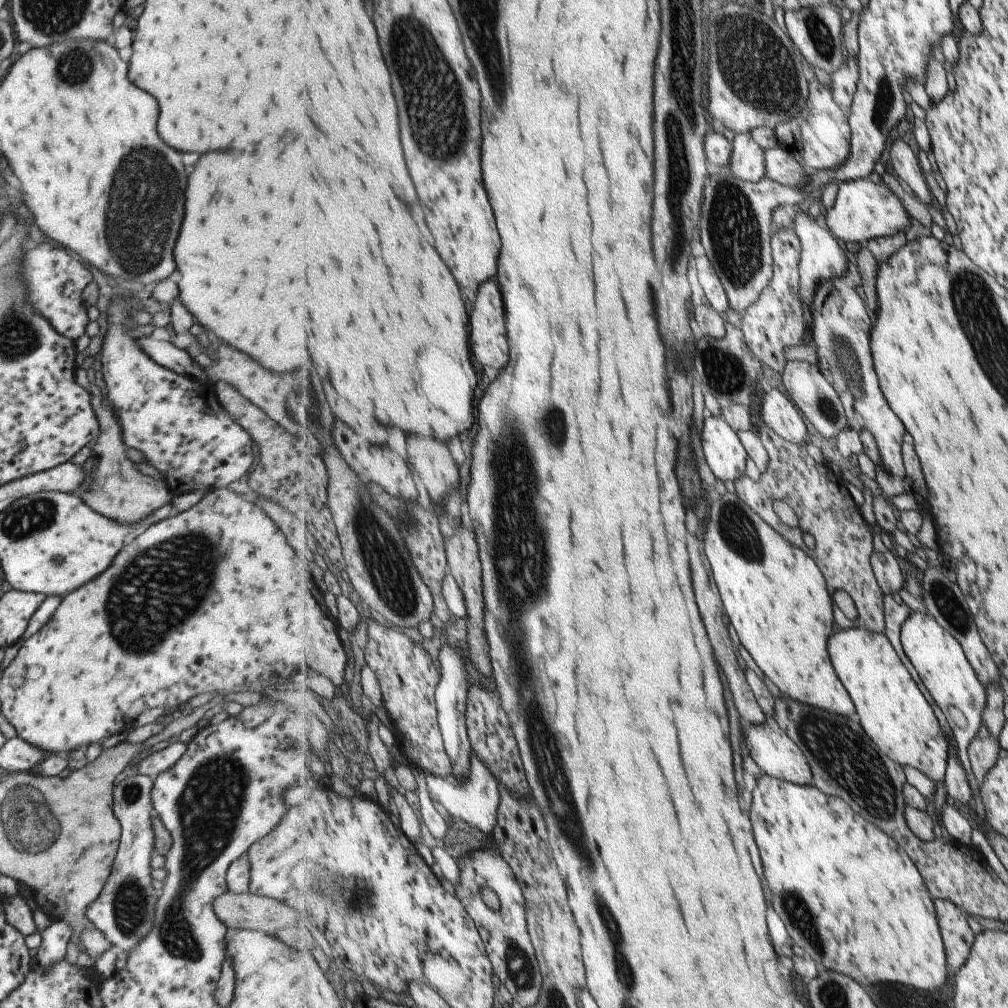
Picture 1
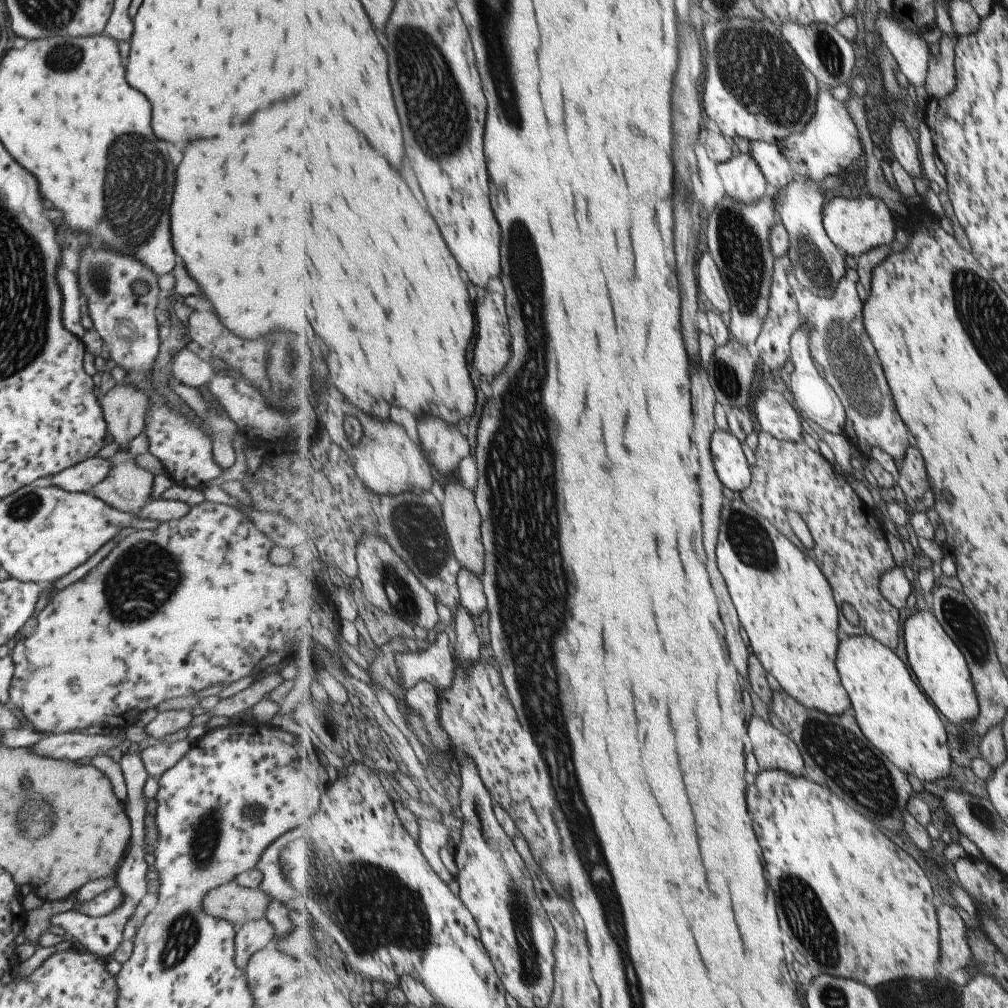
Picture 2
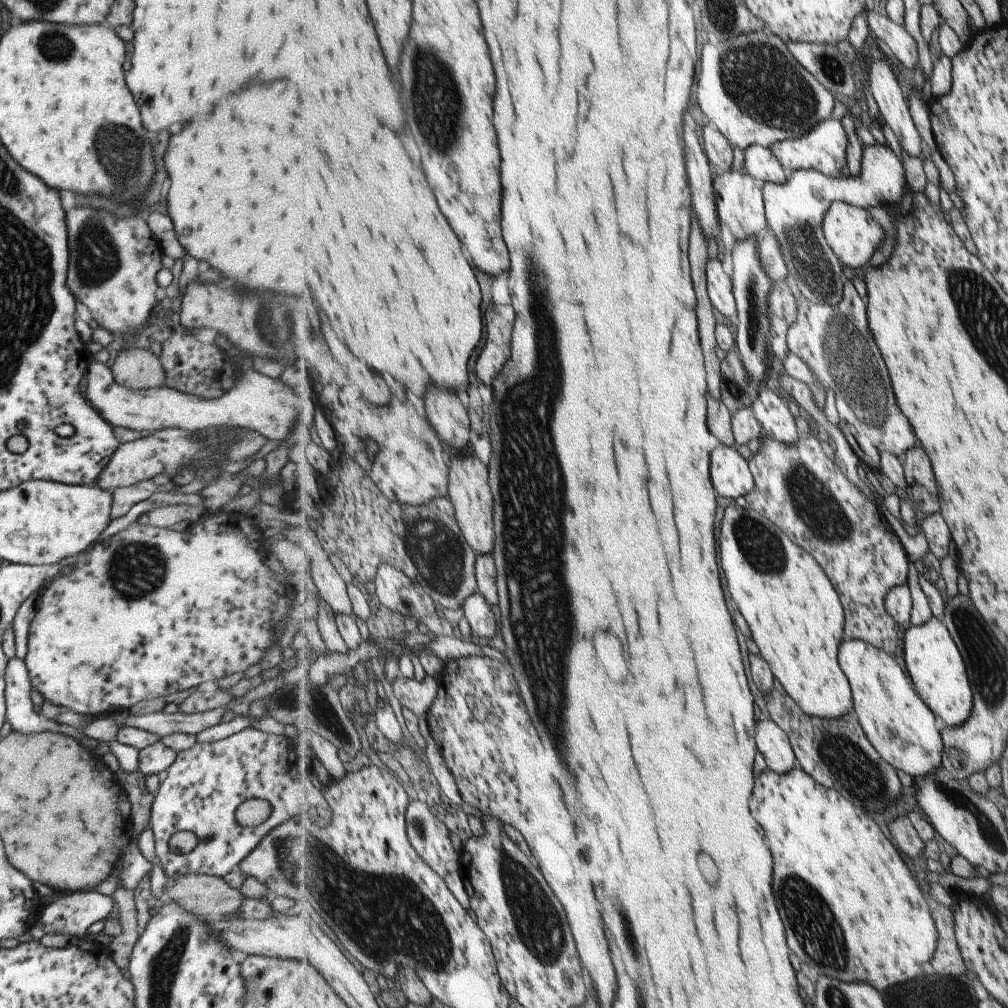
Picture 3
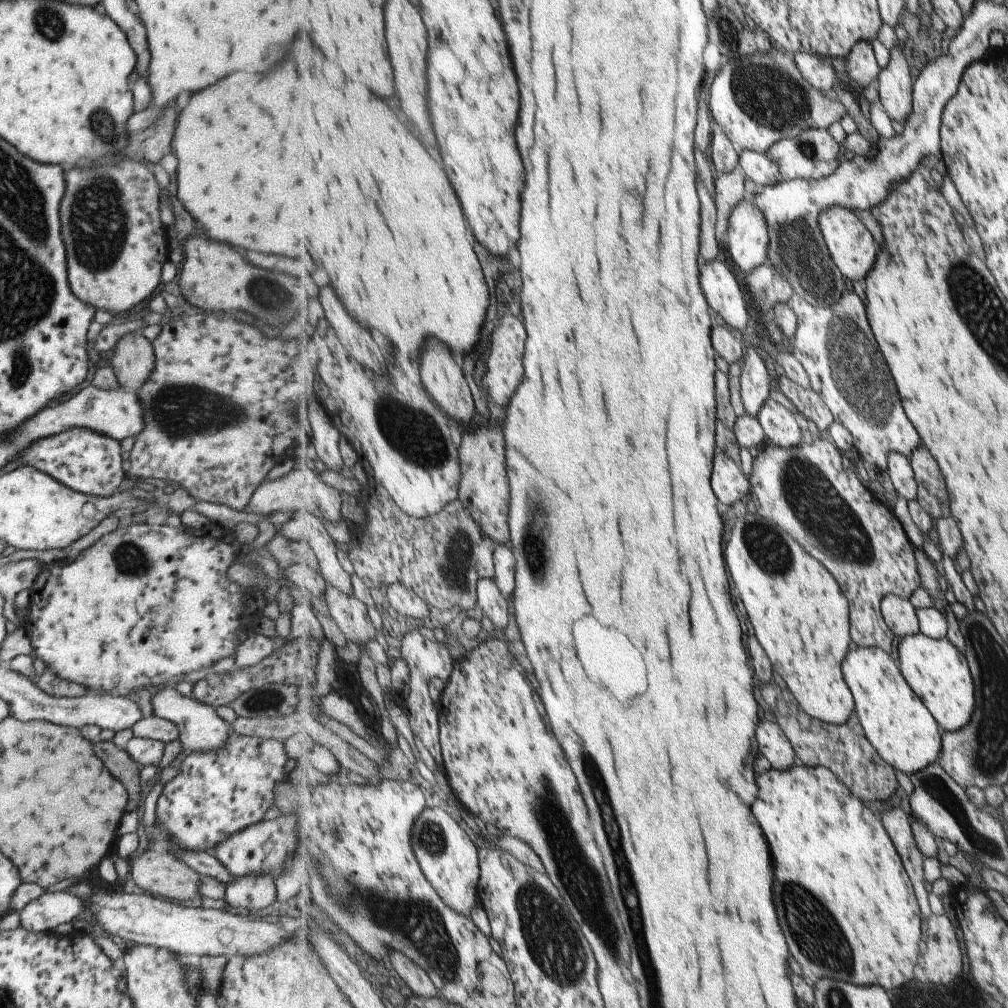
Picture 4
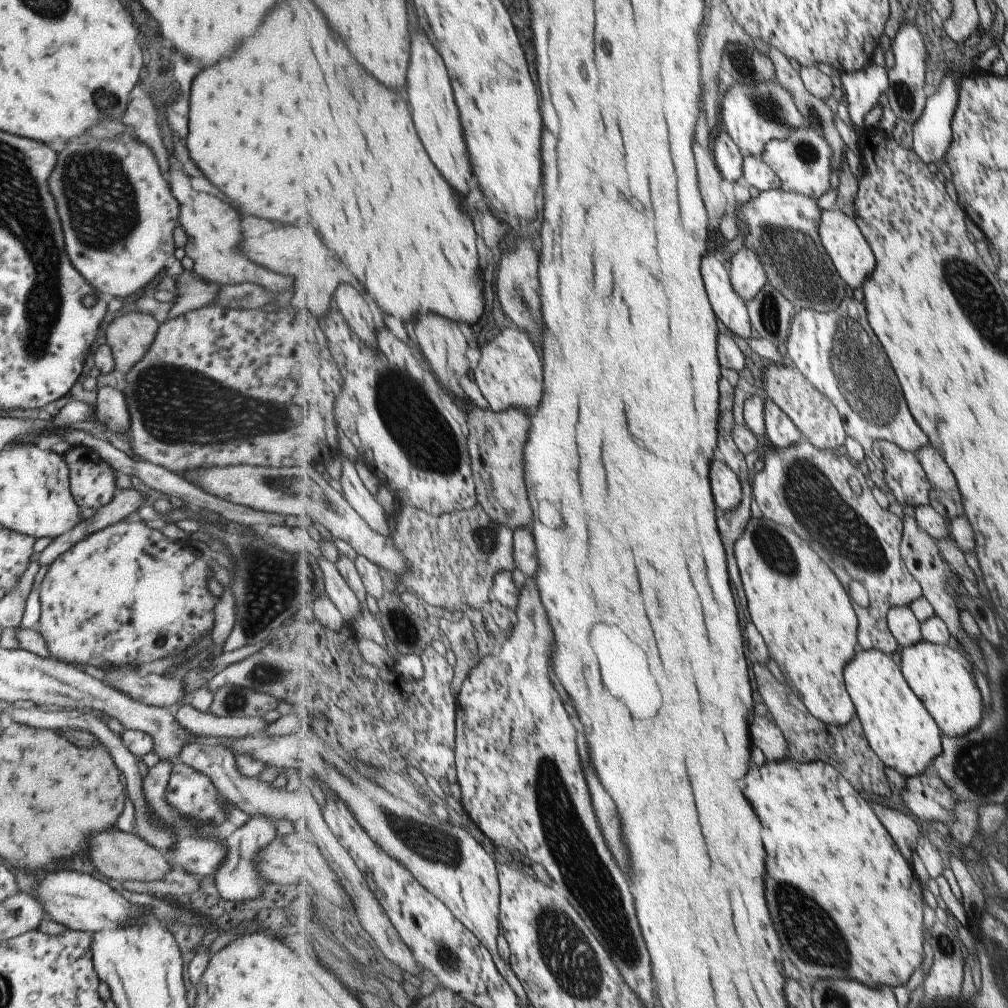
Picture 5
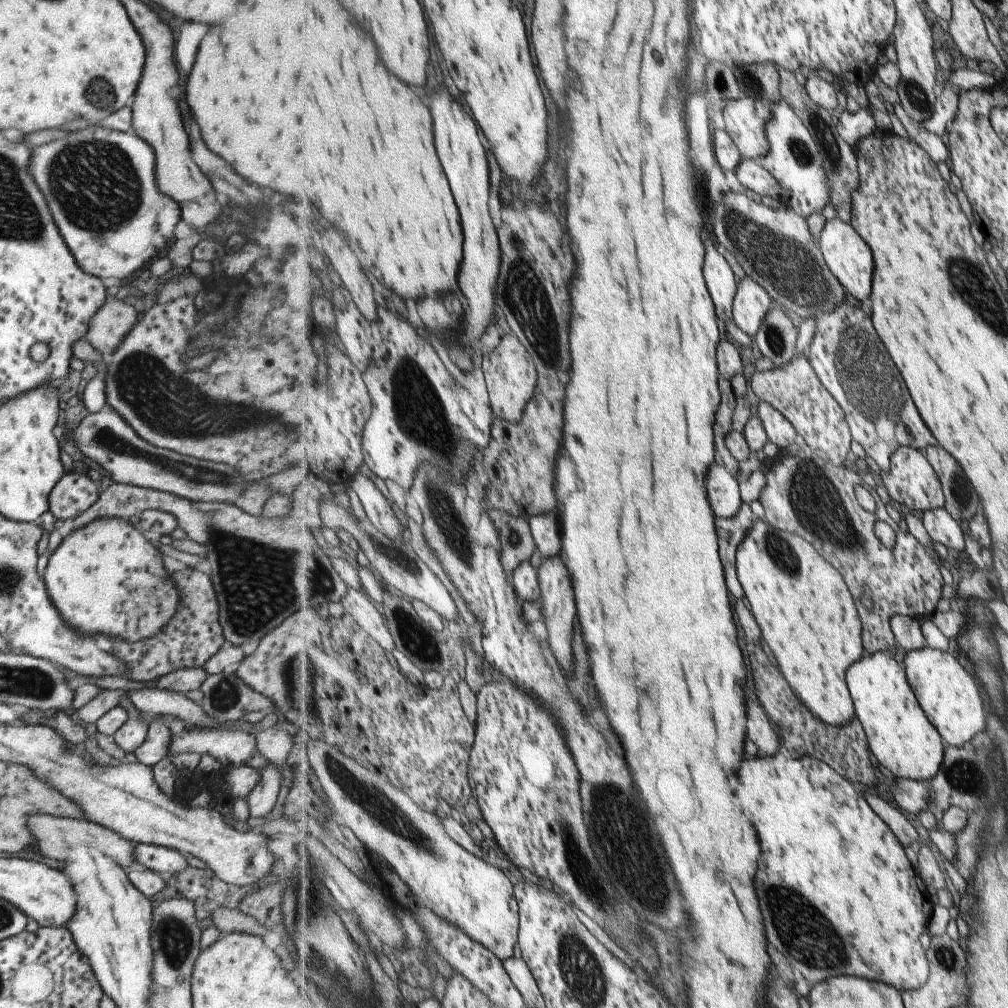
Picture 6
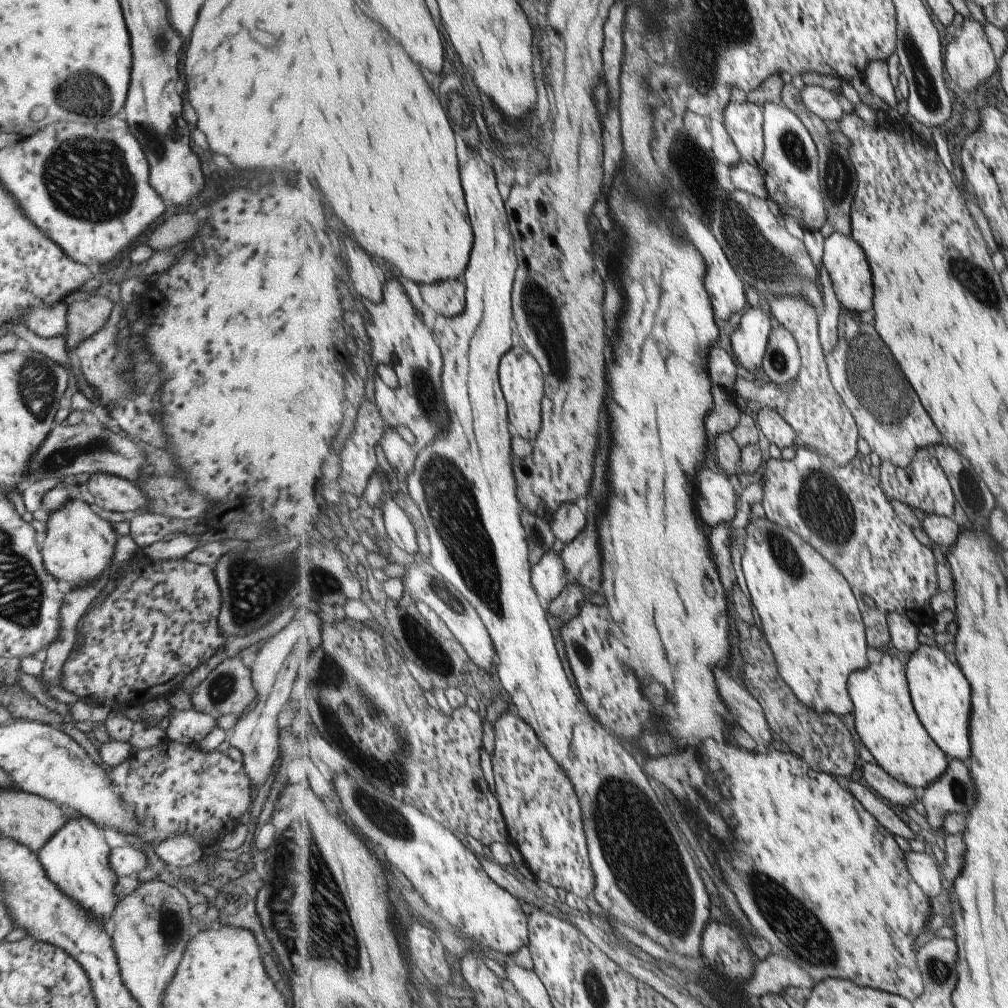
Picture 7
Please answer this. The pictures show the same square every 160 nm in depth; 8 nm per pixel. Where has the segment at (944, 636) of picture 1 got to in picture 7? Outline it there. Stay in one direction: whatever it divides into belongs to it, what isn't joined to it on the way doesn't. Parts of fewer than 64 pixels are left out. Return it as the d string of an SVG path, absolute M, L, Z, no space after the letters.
M939 644L921 645L907 663L907 678L911 685L912 701L919 718L930 731L931 738L947 750L947 756L965 762L969 758L967 722L969 722L969 690L961 668L949 660Z

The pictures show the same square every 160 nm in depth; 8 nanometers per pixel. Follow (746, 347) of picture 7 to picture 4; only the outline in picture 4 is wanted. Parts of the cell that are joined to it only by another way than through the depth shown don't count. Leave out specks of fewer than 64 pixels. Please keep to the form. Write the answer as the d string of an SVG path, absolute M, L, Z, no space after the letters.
M747 195L733 211L728 228L727 247L740 270L749 276L769 262L770 232L765 215Z

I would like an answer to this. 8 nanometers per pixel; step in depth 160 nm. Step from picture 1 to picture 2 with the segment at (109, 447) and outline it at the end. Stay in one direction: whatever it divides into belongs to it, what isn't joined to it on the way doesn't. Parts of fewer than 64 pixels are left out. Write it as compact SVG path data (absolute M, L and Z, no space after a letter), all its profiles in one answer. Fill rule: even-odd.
M112 383L108 389L103 389L98 405L102 410L107 433L123 446L125 442L144 432L145 412L149 400L142 390L137 390L131 384ZM120 451L109 457L110 473L89 492L107 506L135 515L149 498L153 475L134 463L135 456Z

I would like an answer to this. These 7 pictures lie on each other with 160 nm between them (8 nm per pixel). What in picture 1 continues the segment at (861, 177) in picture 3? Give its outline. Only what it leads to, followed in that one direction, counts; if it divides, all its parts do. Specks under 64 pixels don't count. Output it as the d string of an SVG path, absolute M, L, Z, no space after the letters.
M807 214L795 215L794 230L801 240L803 250L800 260L801 297L804 303L812 306L817 286L824 284L827 280L843 278L845 274L849 274L849 261L842 242L839 242L830 230L825 230L823 226L819 226L817 220L809 218Z

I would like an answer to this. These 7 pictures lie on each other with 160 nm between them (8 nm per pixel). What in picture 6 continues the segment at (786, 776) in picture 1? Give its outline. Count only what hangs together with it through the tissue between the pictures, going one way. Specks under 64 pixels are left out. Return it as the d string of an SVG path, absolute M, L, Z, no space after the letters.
M755 700L747 702L747 714L749 714L749 738L759 746L763 754L777 754L779 752L779 736L769 720L769 714L765 714L763 706Z

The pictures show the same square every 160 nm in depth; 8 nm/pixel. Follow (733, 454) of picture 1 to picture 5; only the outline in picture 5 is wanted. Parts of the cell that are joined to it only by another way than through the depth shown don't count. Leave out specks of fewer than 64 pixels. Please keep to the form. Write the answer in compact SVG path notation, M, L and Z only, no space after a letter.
M713 462L713 490L715 490L715 502L721 510L733 510L742 503L742 482L738 474L725 462Z

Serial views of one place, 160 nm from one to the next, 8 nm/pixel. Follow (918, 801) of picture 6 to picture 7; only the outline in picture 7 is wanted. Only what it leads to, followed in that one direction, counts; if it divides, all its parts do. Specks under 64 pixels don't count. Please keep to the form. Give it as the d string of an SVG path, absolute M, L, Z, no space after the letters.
M863 762L862 772L864 779L873 790L901 808L913 807L913 804L919 800L917 789L893 778L879 763Z

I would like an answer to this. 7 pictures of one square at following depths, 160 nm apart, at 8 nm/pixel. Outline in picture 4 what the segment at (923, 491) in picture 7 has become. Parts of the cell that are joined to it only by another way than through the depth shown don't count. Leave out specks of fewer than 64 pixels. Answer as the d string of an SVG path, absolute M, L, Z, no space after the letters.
M897 451L891 452L887 472L899 495L903 495L907 501L918 500L918 482L910 457Z

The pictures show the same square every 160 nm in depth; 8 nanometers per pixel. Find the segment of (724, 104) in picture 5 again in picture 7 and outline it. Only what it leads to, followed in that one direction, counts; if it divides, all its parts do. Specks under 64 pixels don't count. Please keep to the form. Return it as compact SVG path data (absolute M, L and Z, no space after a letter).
M731 101L723 115L724 125L735 141L742 160L759 166L765 152L763 107L751 101Z

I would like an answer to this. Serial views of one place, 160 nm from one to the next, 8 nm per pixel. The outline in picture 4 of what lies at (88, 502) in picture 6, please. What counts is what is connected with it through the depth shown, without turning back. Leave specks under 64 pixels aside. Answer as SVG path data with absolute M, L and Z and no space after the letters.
M71 428L36 440L18 458L23 458L20 465L31 465L52 476L68 489L91 497L110 497L125 481L124 471L121 469L119 441L85 429Z

